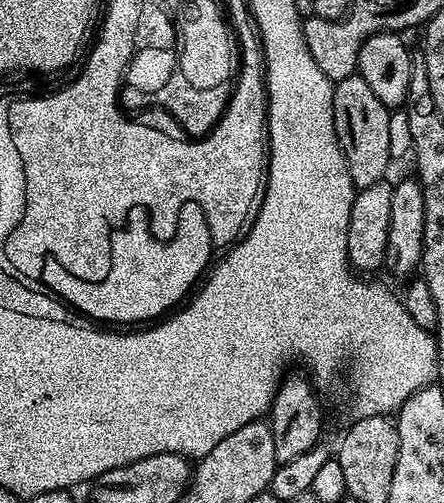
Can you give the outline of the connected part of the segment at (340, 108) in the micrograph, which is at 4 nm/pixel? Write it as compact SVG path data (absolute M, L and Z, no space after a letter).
M357 73L334 83L333 117L336 136L347 158L351 170L351 182L360 190L375 186L375 182L386 179L385 171L391 160L391 112L383 106L379 98L371 91L371 86Z

